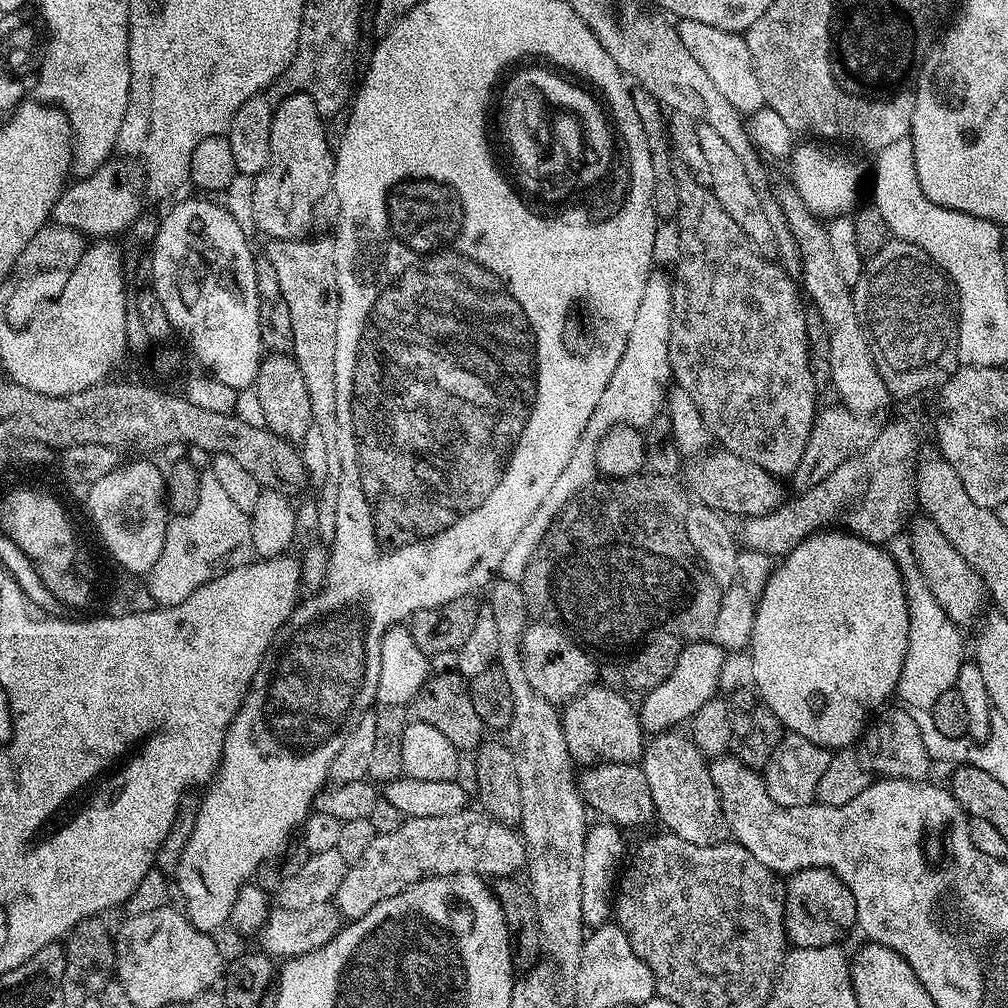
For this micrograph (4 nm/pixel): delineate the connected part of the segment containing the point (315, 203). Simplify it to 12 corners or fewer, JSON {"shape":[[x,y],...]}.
{"shape":[[314,98],[274,110],[254,222],[306,240],[338,215],[333,145]]}

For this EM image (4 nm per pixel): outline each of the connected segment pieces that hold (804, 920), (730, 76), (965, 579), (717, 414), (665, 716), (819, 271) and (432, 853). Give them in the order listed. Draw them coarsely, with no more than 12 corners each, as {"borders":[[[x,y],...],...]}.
{"borders":[[[829,868],[787,877],[792,948],[840,944],[854,894]],[[675,25],[682,46],[742,114],[765,107],[747,39]],[[927,516],[906,535],[938,606],[957,626],[986,608],[984,579]],[[679,162],[671,379],[791,477],[818,415],[797,281]],[[683,645],[674,672],[639,701],[648,734],[675,729],[717,695],[726,653]],[[791,183],[778,203],[800,251],[803,295],[828,335],[849,412],[890,403],[838,274],[827,227]],[[483,810],[373,835],[334,903],[349,921],[430,876],[515,877],[519,831]]]}

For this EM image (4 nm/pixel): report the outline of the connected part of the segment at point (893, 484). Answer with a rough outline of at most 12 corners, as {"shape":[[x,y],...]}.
{"shape":[[896,420],[830,478],[738,528],[783,558],[835,520],[887,545],[917,503],[920,436]]}

